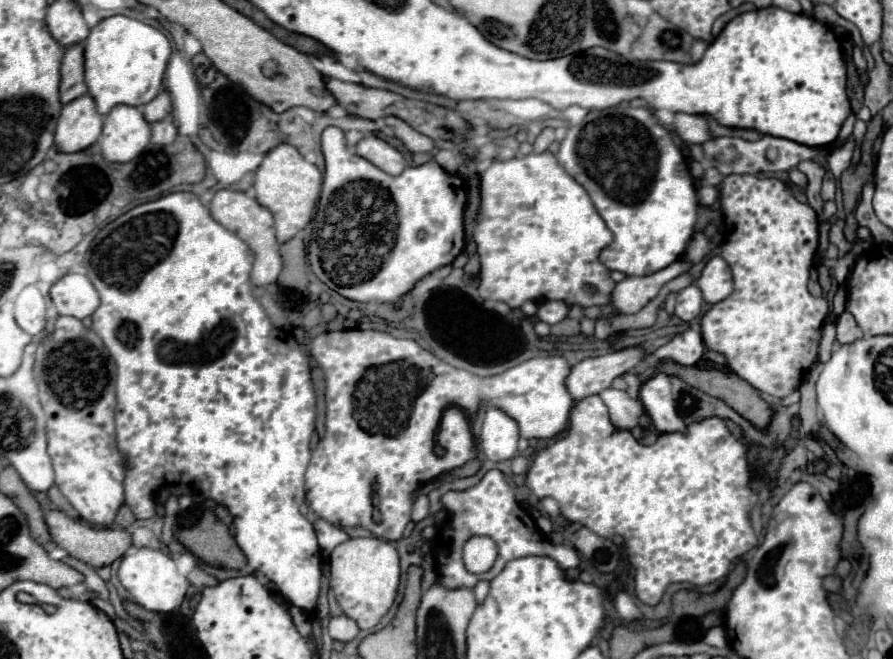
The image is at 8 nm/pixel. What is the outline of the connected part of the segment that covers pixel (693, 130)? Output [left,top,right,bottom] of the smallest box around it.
[674,114,712,144]

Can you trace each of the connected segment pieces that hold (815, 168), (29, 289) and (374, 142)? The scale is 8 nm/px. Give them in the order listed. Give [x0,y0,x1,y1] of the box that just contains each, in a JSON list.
[[796,160,826,212],[16,286,46,336],[356,136,406,176]]

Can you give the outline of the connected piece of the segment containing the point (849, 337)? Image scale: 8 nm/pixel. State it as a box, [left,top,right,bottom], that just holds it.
[836,310,864,344]

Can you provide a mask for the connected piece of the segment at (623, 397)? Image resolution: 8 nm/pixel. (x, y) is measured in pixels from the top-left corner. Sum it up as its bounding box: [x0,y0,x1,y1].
[600,388,644,430]

